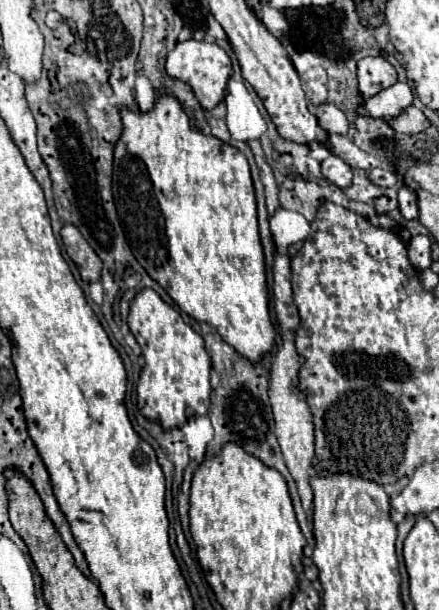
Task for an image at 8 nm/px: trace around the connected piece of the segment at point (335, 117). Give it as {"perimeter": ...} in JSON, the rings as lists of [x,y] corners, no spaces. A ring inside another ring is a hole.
{"perimeter":[[[323,103],[319,107],[311,107],[311,113],[317,117],[319,127],[323,127],[327,133],[339,133],[339,135],[347,133],[347,127],[349,127],[347,117],[335,105]]]}

